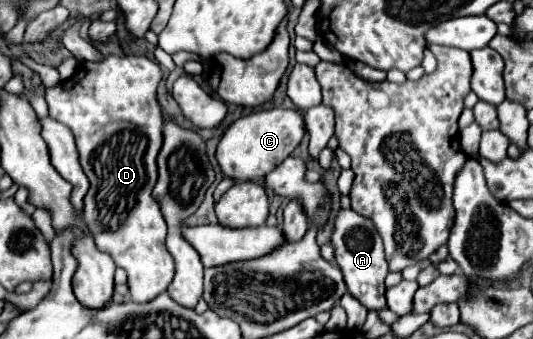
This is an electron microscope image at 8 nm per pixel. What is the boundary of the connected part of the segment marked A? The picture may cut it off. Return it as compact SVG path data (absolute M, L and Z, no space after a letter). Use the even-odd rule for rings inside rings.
M340 211L338 219L336 219L336 231L332 235L332 243L336 249L336 261L344 273L344 281L348 285L348 291L368 309L374 307L378 311L388 309L386 305L386 287L384 287L384 279L388 275L388 263L384 257L384 243L382 237L378 233L378 229L374 227L374 223L362 215L358 215L356 211Z

